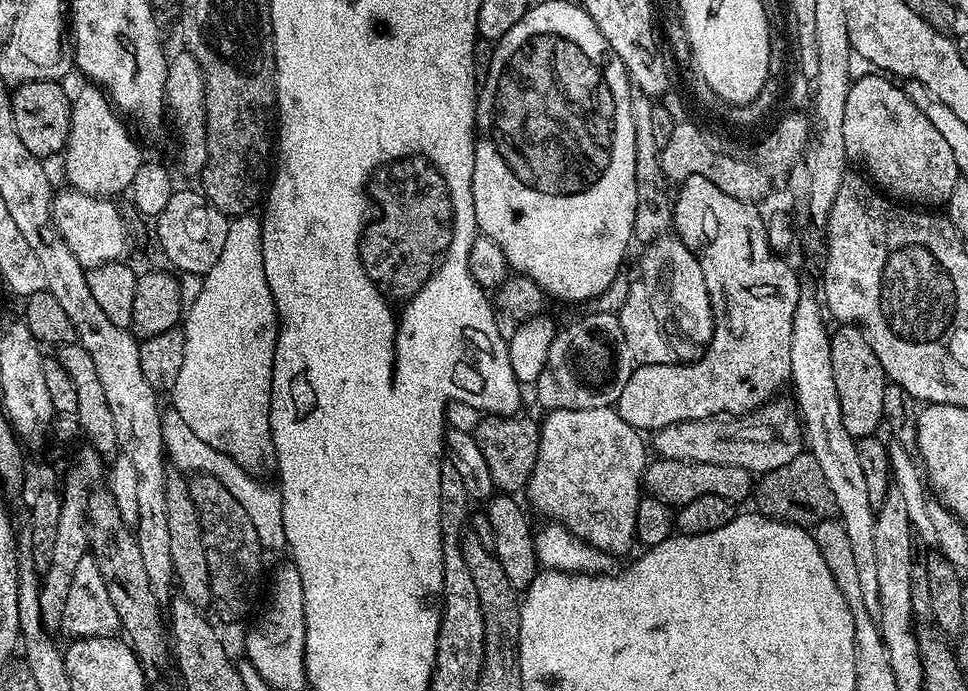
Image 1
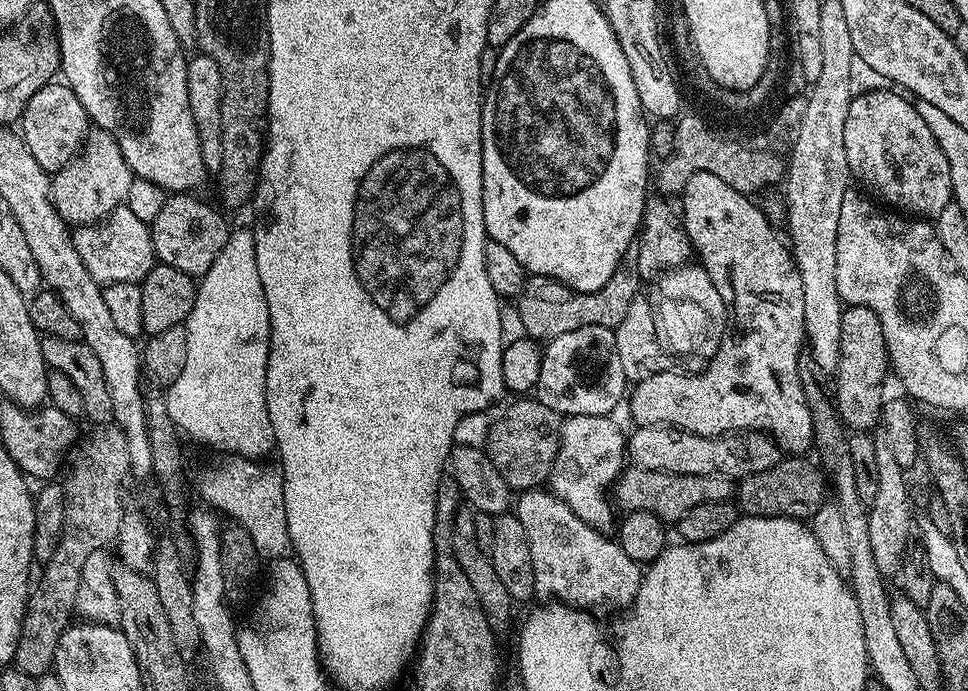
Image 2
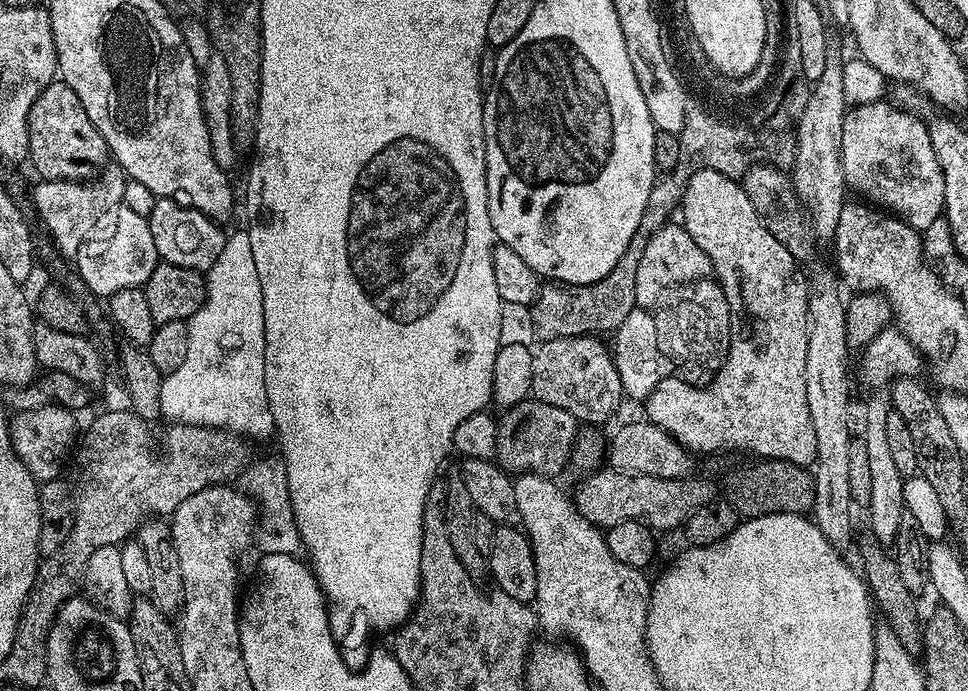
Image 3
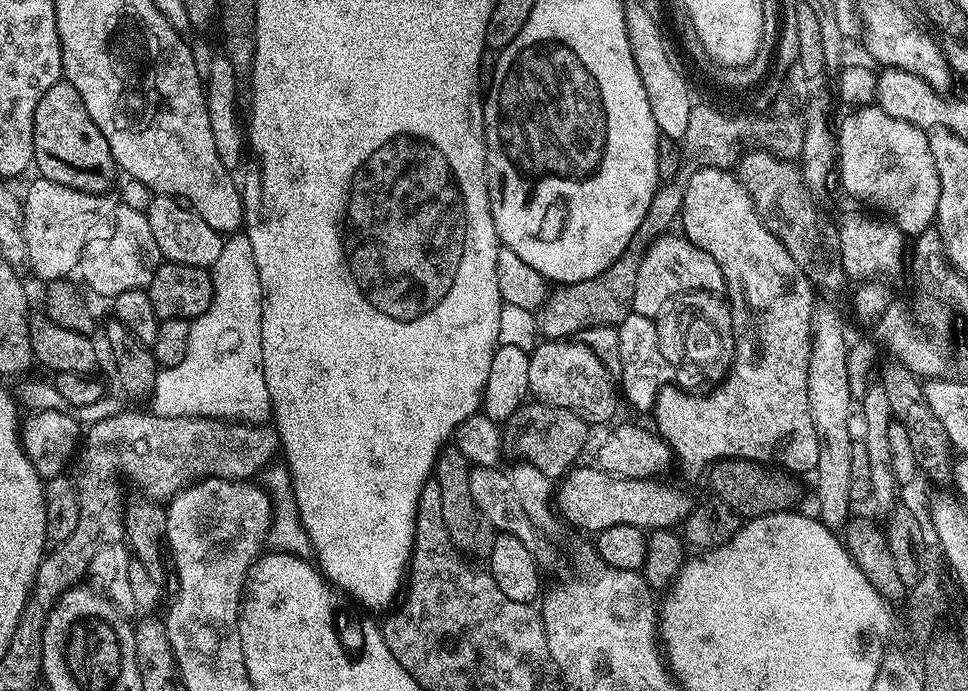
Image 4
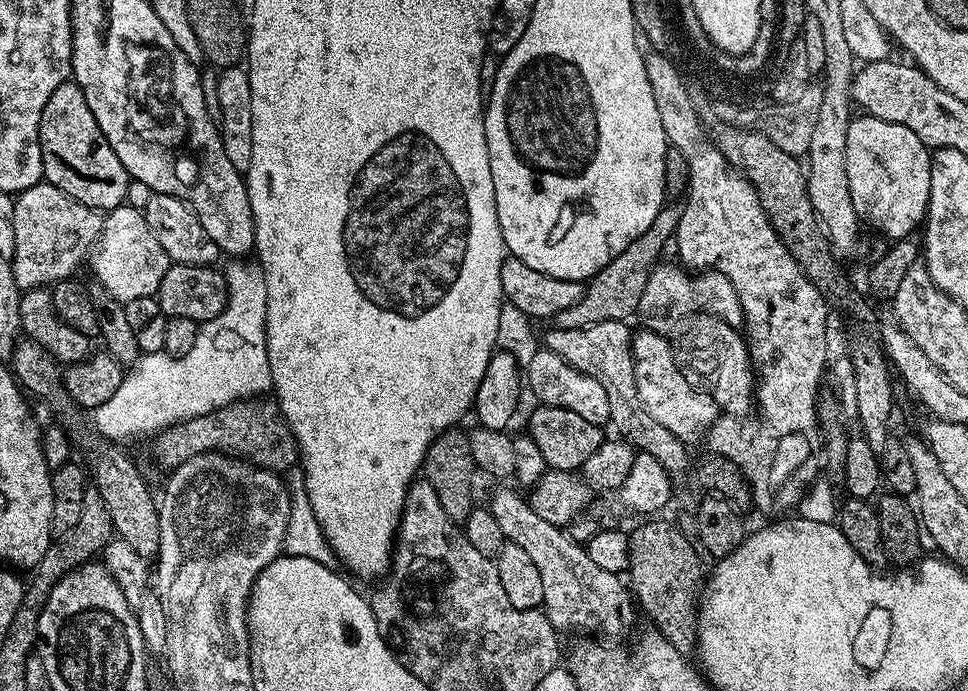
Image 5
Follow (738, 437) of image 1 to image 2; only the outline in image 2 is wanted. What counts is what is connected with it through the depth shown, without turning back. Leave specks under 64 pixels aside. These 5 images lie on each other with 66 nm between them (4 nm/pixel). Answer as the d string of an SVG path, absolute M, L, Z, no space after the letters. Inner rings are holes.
M645 424L633 427L626 440L626 456L635 467L669 472L670 474L722 474L733 478L753 476L762 470L770 470L782 459L779 444L760 434L752 434L743 444L743 439L696 436L681 428L670 428L667 424ZM764 439L764 440L763 440ZM732 440L732 441L731 441ZM729 442L729 444L727 444ZM744 448L748 452L744 452Z

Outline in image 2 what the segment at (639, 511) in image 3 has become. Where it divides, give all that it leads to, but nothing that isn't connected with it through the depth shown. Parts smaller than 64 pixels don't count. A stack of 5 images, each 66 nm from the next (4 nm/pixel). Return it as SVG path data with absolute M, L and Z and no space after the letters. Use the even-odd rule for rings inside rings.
M628 466L620 473L620 478L614 485L615 503L619 507L621 504L625 513L646 510L668 526L675 525L677 520L681 520L686 513L694 510L694 506L719 500L731 501L733 496L733 477L722 474L670 474Z

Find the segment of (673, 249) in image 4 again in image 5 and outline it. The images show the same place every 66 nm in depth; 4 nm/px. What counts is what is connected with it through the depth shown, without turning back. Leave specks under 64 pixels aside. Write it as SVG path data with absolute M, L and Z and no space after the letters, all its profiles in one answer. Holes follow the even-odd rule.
M661 262L653 268L652 273L646 278L646 290L642 290L642 302L638 313L639 319L644 319L643 327L650 332L668 334L671 333L676 320L683 321L703 310L719 320L725 320L732 328L739 329L744 322L744 311L742 302L738 302L734 286L730 286L730 278L715 270L701 271L704 272L701 276L691 276L688 272L691 271L685 270L676 262Z

